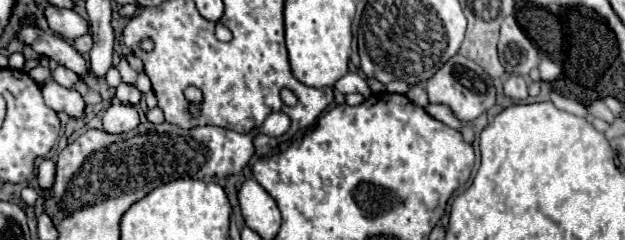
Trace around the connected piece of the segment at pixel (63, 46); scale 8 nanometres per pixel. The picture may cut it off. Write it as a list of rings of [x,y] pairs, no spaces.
[[[22,27],[20,39],[26,45],[30,45],[36,53],[40,53],[48,59],[54,59],[58,65],[72,69],[80,79],[84,79],[88,75],[86,59],[70,43],[66,43],[62,37],[44,33],[38,27]]]

